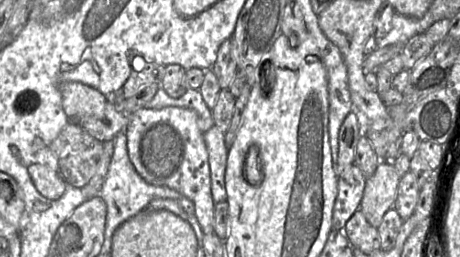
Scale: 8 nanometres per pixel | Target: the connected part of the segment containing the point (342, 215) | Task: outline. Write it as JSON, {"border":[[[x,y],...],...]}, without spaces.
{"border":[[[356,165],[338,171],[338,193],[332,214],[332,230],[343,231],[347,221],[360,208],[366,179]]]}

